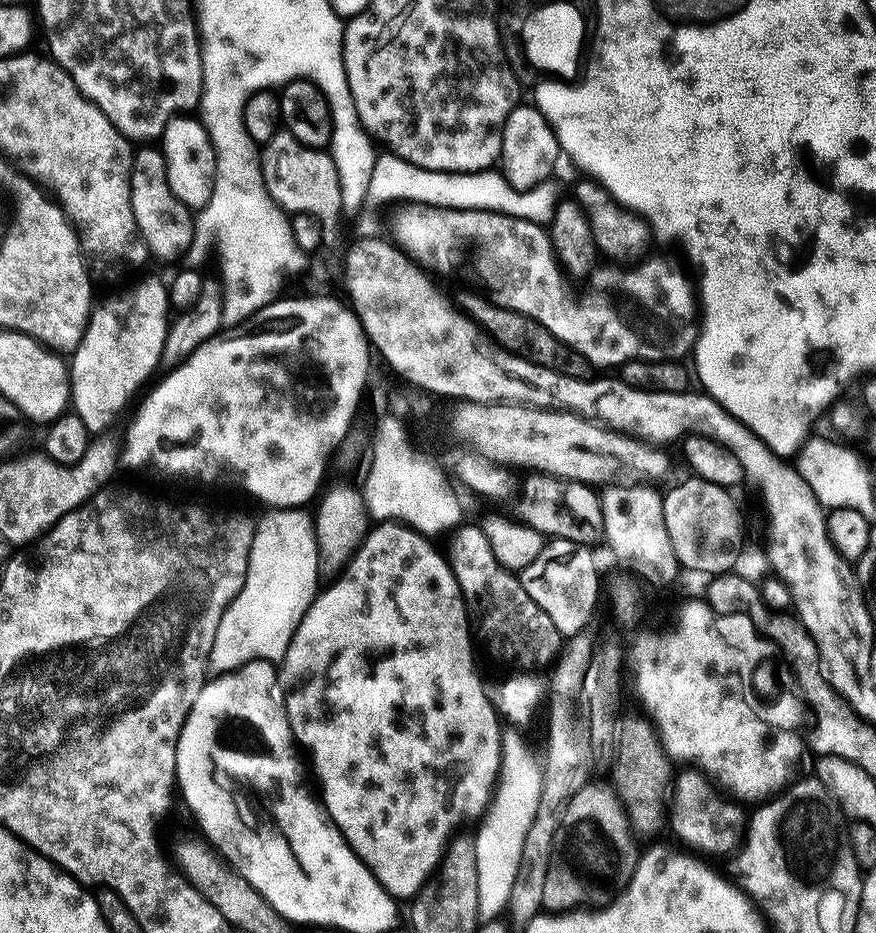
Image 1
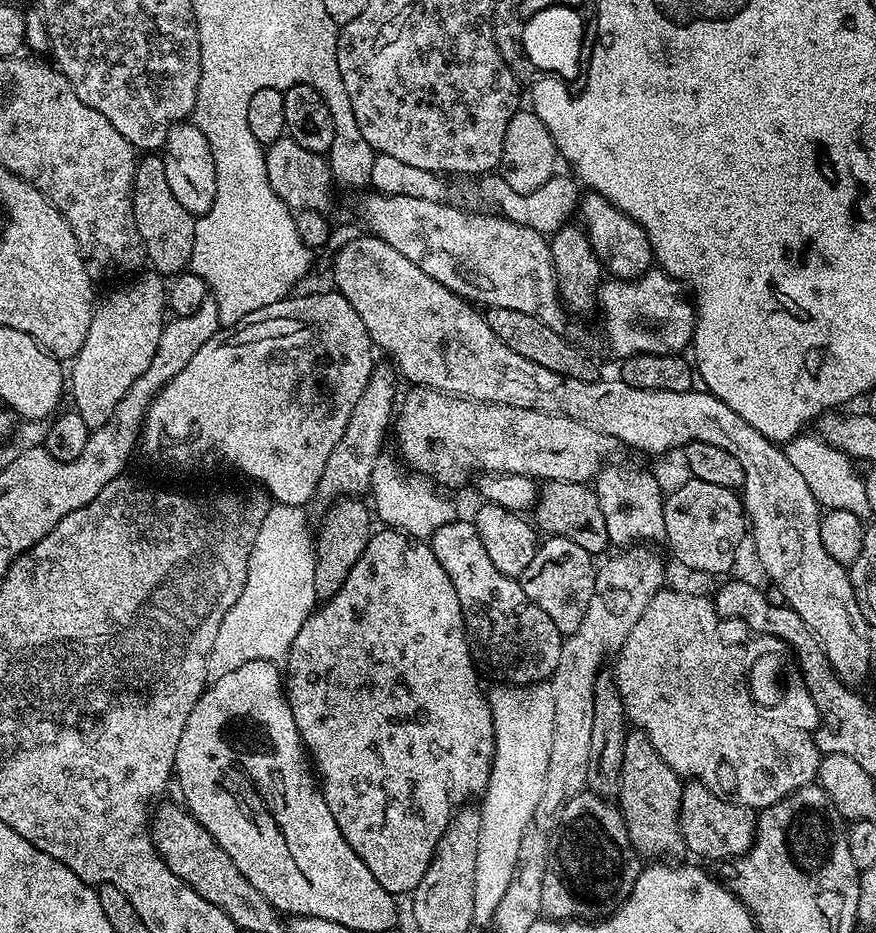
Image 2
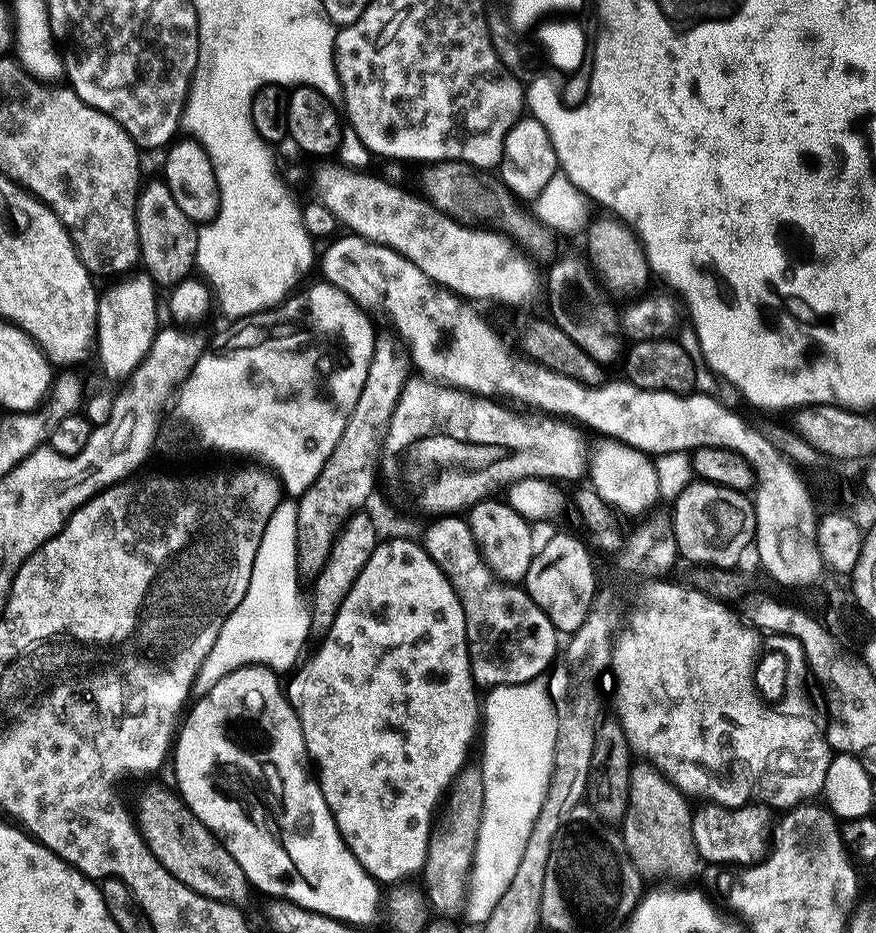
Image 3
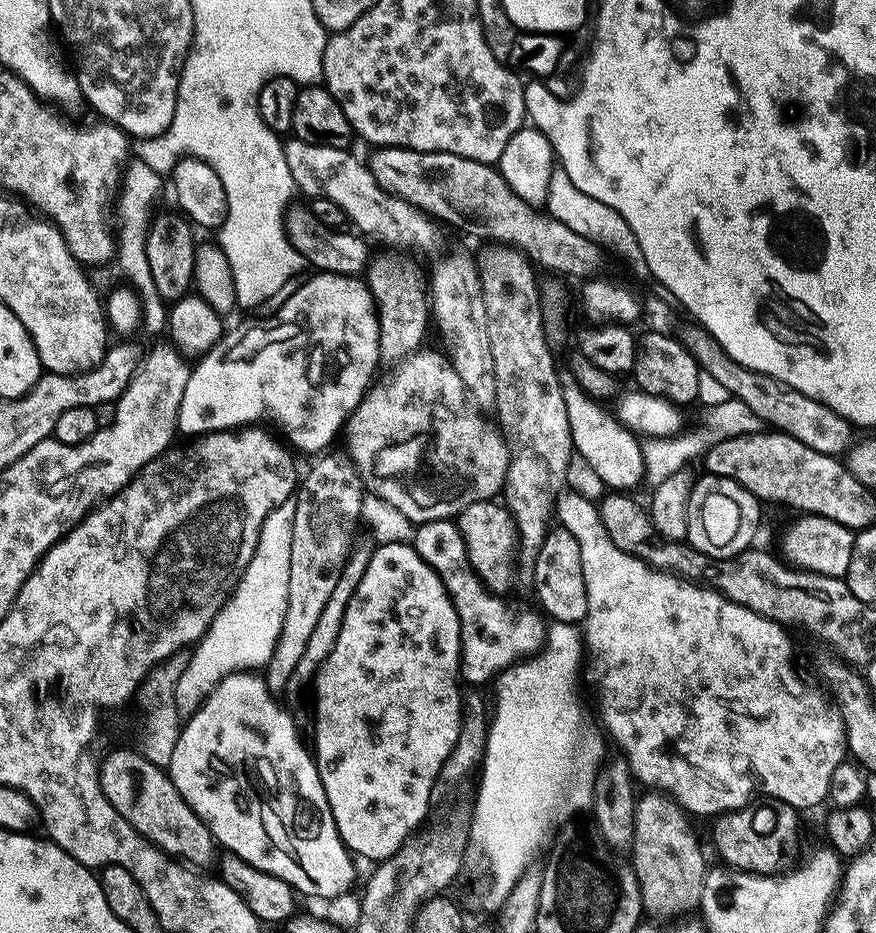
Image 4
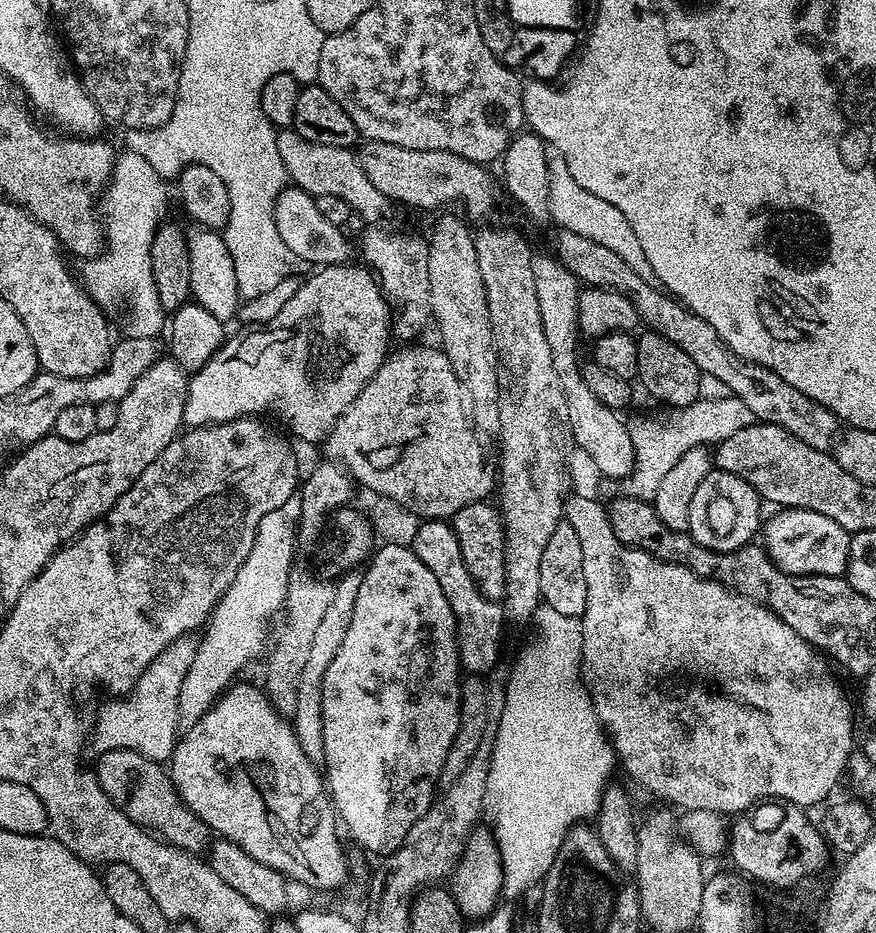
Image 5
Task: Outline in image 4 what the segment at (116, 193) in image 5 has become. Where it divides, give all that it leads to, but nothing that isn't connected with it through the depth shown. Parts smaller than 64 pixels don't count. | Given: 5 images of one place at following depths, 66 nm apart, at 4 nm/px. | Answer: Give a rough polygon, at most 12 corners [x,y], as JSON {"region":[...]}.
{"region":[[133,159],[118,197],[118,264],[139,293],[142,324],[165,331],[146,238],[161,173]]}

